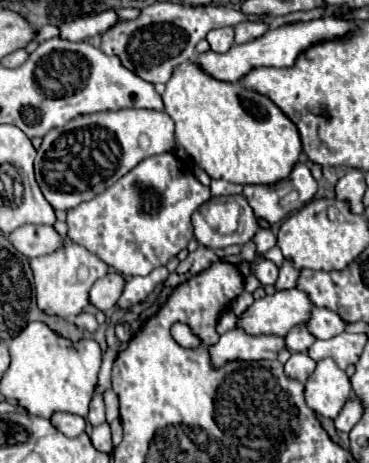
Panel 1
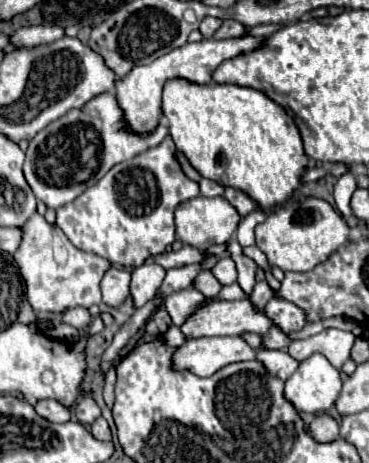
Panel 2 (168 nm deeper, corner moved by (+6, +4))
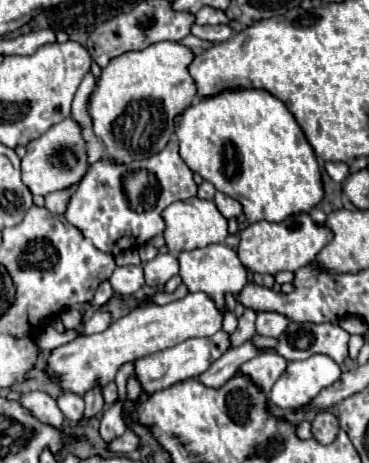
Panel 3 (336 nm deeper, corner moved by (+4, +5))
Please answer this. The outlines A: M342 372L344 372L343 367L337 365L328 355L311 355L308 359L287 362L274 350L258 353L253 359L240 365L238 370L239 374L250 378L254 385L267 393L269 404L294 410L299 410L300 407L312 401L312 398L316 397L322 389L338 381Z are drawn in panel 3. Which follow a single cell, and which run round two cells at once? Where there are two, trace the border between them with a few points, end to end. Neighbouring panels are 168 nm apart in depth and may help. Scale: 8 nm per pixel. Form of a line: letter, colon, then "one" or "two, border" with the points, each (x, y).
A: two, border (287, 362), (285, 369), (273, 383), (268, 394)

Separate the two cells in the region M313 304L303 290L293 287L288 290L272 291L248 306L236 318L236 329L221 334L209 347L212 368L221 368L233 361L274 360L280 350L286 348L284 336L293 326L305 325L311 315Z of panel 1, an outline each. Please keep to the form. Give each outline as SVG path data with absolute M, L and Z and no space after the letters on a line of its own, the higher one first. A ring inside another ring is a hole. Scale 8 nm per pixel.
M293 287L288 290L272 291L248 306L236 318L236 329L242 329L250 336L270 335L284 337L293 326L305 325L311 315L313 304L303 290Z
M234 329L219 335L208 352L212 368L217 369L233 361L274 360L283 348L284 337L250 336L242 329Z

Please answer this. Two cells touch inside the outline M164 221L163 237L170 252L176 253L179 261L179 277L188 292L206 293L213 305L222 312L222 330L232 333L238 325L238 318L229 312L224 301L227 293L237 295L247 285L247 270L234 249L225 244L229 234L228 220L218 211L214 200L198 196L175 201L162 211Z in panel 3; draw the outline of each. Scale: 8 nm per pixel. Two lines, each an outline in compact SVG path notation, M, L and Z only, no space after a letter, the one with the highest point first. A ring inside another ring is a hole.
M198 196L175 201L162 211L164 221L163 237L170 252L193 251L213 243L225 243L229 234L228 220L218 211L214 200L200 199Z
M213 243L203 248L193 249L193 251L177 252L176 256L179 261L179 277L183 285L188 288L188 292L206 293L213 305L222 312L222 330L226 333L234 332L238 325L238 318L229 312L224 298L227 293L237 295L248 284L247 270L238 258L237 252L225 243Z

